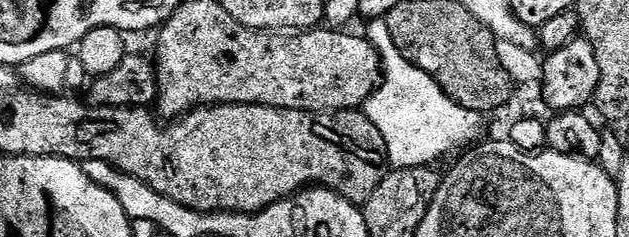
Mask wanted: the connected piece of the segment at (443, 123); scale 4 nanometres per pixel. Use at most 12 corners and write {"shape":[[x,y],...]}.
{"shape":[[387,21],[366,37],[382,81],[362,110],[396,168],[473,145],[482,115],[405,60]]}

